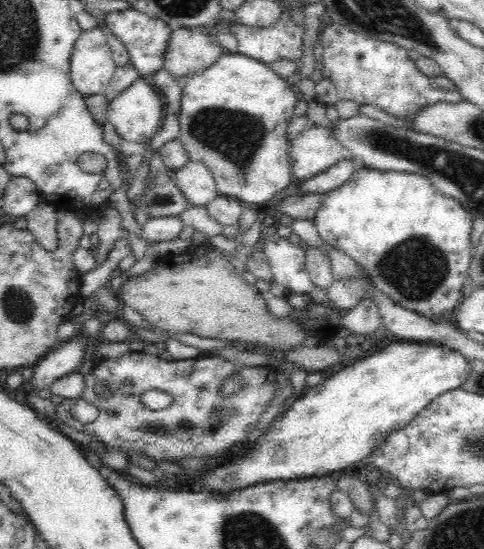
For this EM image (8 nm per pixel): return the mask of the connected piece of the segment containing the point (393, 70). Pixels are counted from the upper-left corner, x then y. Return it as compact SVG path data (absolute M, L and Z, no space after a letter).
M331 23L331 25L323 27L320 43L323 45L324 50L323 76L332 82L341 100L354 100L359 105L374 104L394 117L408 119L421 107L434 102L457 102L462 99L453 83L445 78L443 74L433 78L421 74L421 71L417 70L415 61L409 59L407 49L390 42L365 38L346 26Z

